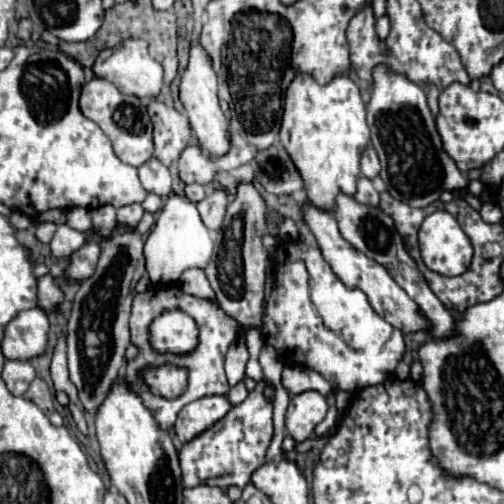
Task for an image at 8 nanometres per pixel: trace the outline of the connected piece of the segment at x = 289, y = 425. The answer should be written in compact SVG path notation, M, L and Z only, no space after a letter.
M306 391L290 397L286 411L286 431L296 443L314 437L314 427L324 419L326 409L326 397L318 391Z

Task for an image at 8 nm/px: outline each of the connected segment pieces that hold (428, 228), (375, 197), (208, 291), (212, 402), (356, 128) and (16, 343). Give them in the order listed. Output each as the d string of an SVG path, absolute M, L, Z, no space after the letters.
M434 211L430 213L422 227L420 227L420 253L422 253L422 261L426 263L426 267L438 275L444 277L456 277L462 275L472 261L474 255L474 247L472 241L468 239L468 235L462 231L462 227L458 225L456 217L450 215L448 211Z
M362 175L362 177L358 179L358 191L356 191L354 199L356 199L356 201L362 201L362 203L368 203L368 205L378 205L380 195L378 195L378 191L374 189L372 181Z
M190 269L182 275L182 289L186 289L186 293L200 297L200 299L208 299L208 301L216 301L216 295L210 287L210 281L204 273L204 269Z
M202 397L198 401L188 403L174 425L176 437L180 443L188 443L200 433L208 431L214 423L218 423L232 409L228 397Z
M296 73L296 77L286 89L280 141L284 149L290 153L294 165L298 165L298 171L302 173L310 203L318 205L320 209L334 209L334 197L340 191L354 195L356 179L360 177L360 167L358 167L360 155L362 149L366 149L366 145L370 143L370 129L366 125L366 103L362 101L356 83L346 75L338 75L330 83L320 85L312 75Z
M26 309L10 321L6 327L6 341L2 341L2 351L8 359L34 359L44 355L48 345L50 321L48 315L40 309Z

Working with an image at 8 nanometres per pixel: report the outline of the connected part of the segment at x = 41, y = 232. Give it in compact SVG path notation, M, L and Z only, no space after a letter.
M40 223L38 229L36 229L36 237L38 237L38 241L42 241L42 243L50 243L54 231L56 231L56 225L54 225L54 223Z

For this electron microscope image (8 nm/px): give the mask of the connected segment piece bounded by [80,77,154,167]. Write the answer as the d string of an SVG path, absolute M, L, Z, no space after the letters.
M94 77L82 87L80 95L80 111L94 121L106 137L112 141L112 149L116 157L132 167L140 167L144 161L148 161L154 153L152 147L152 121L146 113L146 107L140 103L138 97L130 97L120 93L110 81Z

